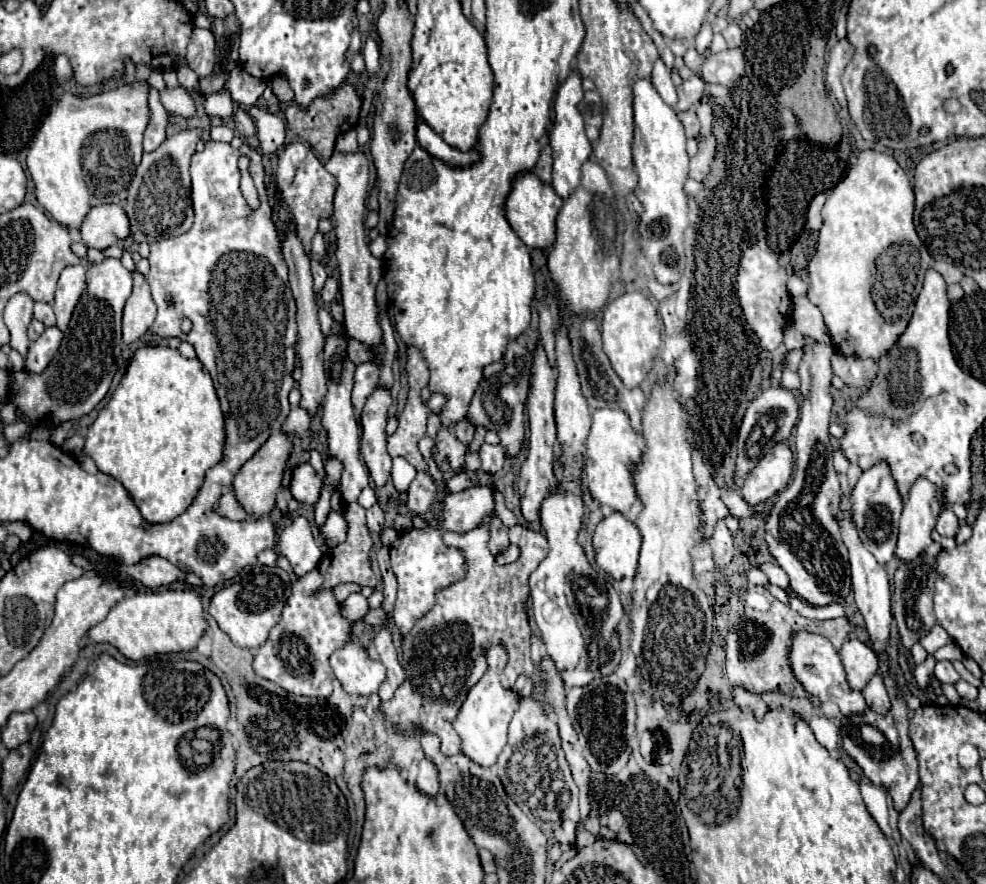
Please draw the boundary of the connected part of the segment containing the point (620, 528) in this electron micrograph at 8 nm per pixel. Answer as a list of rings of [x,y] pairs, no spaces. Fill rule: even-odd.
[[[613,512],[603,518],[593,534],[593,548],[597,566],[611,578],[633,578],[637,570],[637,554],[641,548],[641,534],[637,526],[623,514]]]

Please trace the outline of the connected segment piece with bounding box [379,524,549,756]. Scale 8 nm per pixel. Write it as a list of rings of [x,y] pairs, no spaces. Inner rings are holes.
[[[479,526],[477,530],[471,530],[467,534],[445,534],[443,540],[449,546],[459,548],[465,558],[467,558],[467,576],[461,582],[455,582],[447,588],[443,588],[441,592],[437,592],[437,602],[433,606],[433,610],[423,616],[415,628],[403,638],[403,664],[407,670],[407,680],[397,688],[397,694],[393,700],[383,702],[379,706],[383,718],[393,724],[395,728],[401,728],[403,736],[411,736],[417,738],[417,730],[425,730],[429,734],[439,736],[441,740],[441,754],[445,756],[453,756],[459,752],[459,738],[457,732],[453,730],[453,718],[457,716],[457,710],[461,706],[461,702],[465,700],[465,694],[469,690],[469,686],[475,686],[477,680],[481,678],[481,674],[485,674],[485,658],[481,656],[481,648],[487,644],[495,644],[495,642],[503,642],[507,648],[508,663],[501,675],[501,684],[504,688],[513,689],[517,676],[525,674],[531,677],[535,666],[531,662],[529,656],[529,638],[531,638],[531,628],[527,622],[527,616],[523,612],[523,604],[529,598],[529,576],[531,572],[541,564],[541,560],[547,556],[549,552],[549,544],[545,542],[545,536],[525,528],[525,526],[515,526],[513,528],[513,538],[515,544],[521,548],[521,556],[513,562],[513,564],[505,564],[499,566],[493,558],[493,554],[487,548],[487,540],[489,540],[489,532],[487,526]]]

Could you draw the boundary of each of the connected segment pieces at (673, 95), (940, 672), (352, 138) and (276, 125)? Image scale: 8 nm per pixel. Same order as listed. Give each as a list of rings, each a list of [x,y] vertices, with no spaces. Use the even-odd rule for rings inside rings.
[[[657,58],[657,62],[655,62],[651,78],[653,78],[653,86],[657,88],[661,98],[665,98],[665,102],[675,106],[677,104],[677,90],[671,82],[671,72],[669,72],[669,68],[665,66],[665,62],[661,58]]]
[[[947,660],[935,664],[935,676],[937,676],[937,680],[941,680],[943,684],[955,684],[955,682],[961,678],[961,676],[957,674],[957,670],[953,668],[953,664],[947,662]]]
[[[351,130],[349,134],[343,134],[339,140],[337,140],[337,152],[357,152],[357,136],[355,132]]]
[[[255,105],[250,107],[248,113],[255,121],[261,150],[265,154],[277,152],[285,144],[285,122]]]

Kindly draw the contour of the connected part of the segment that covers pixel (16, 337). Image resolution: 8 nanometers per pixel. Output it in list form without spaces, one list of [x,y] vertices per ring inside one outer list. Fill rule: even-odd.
[[[17,292],[5,306],[5,324],[11,332],[11,348],[17,350],[23,358],[27,356],[29,338],[27,326],[33,318],[33,298],[25,292]]]

